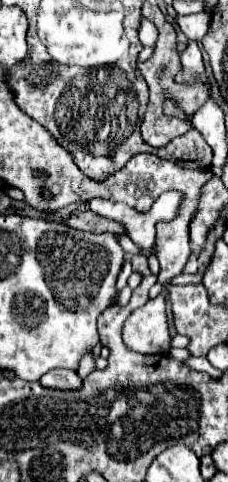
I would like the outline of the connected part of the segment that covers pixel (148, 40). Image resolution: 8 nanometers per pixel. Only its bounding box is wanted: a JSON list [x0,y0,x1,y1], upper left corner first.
[140,18,158,47]

